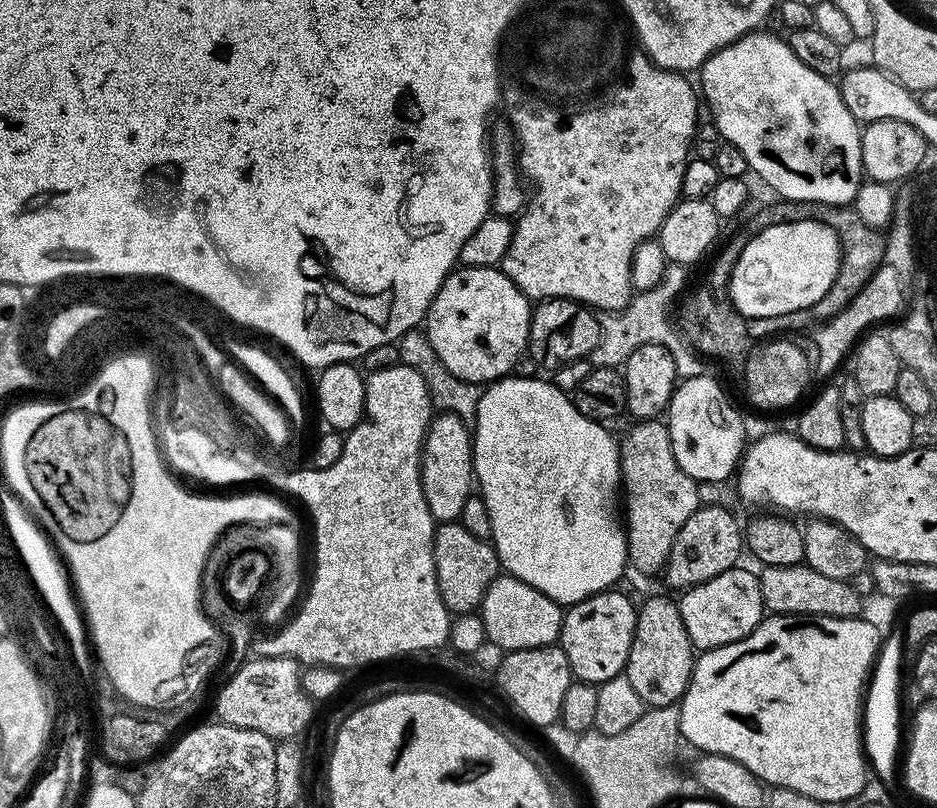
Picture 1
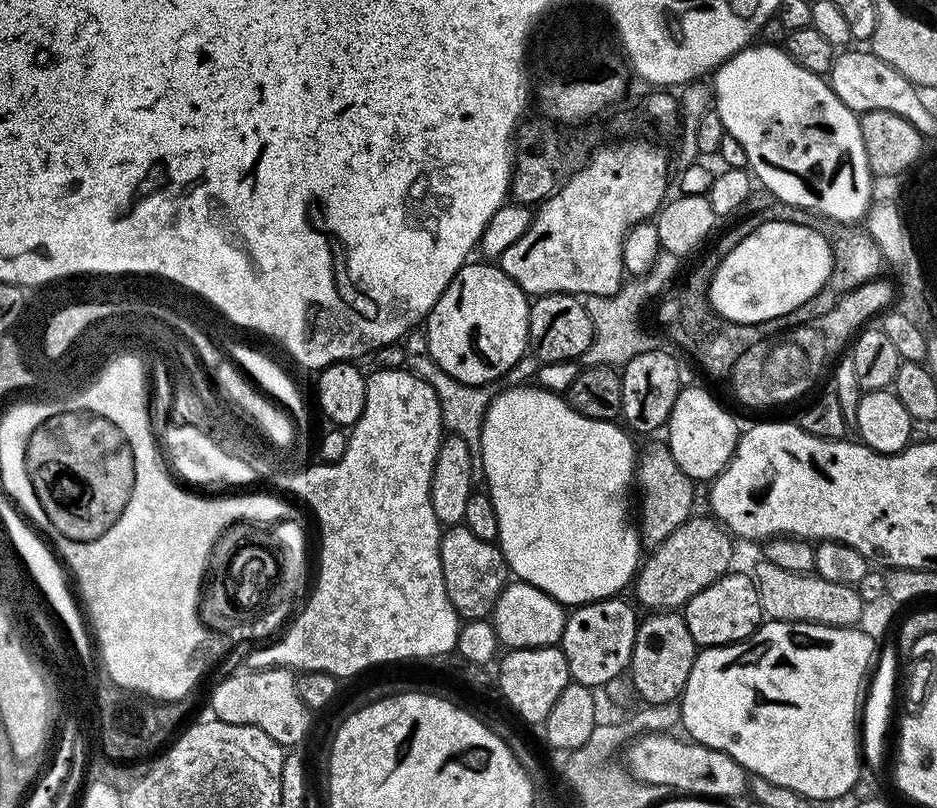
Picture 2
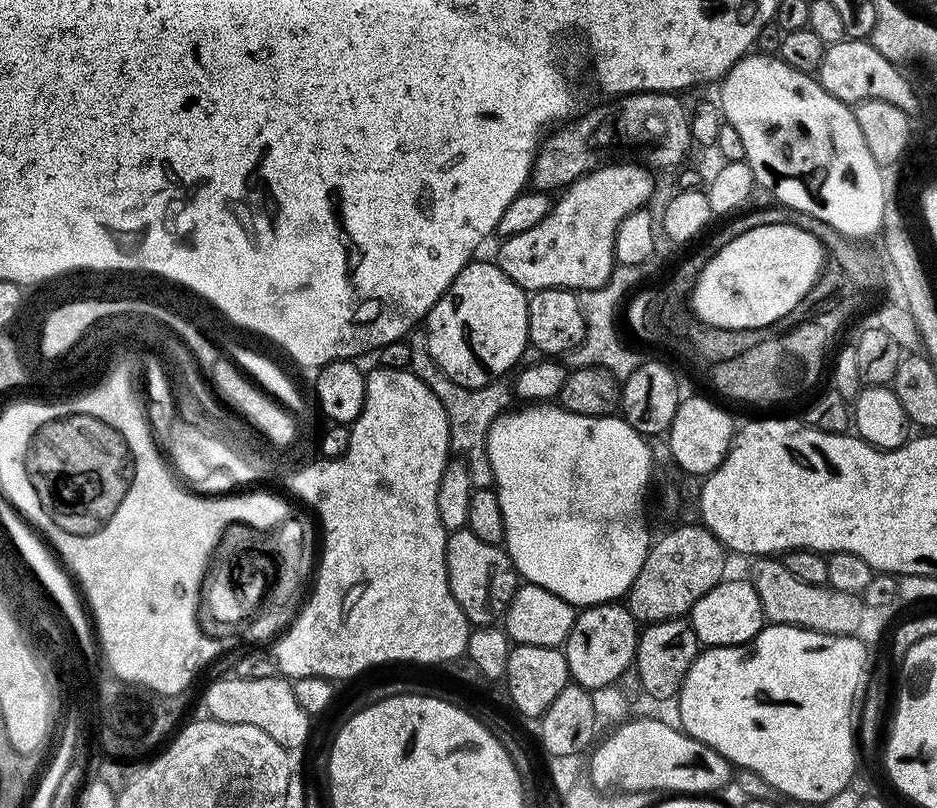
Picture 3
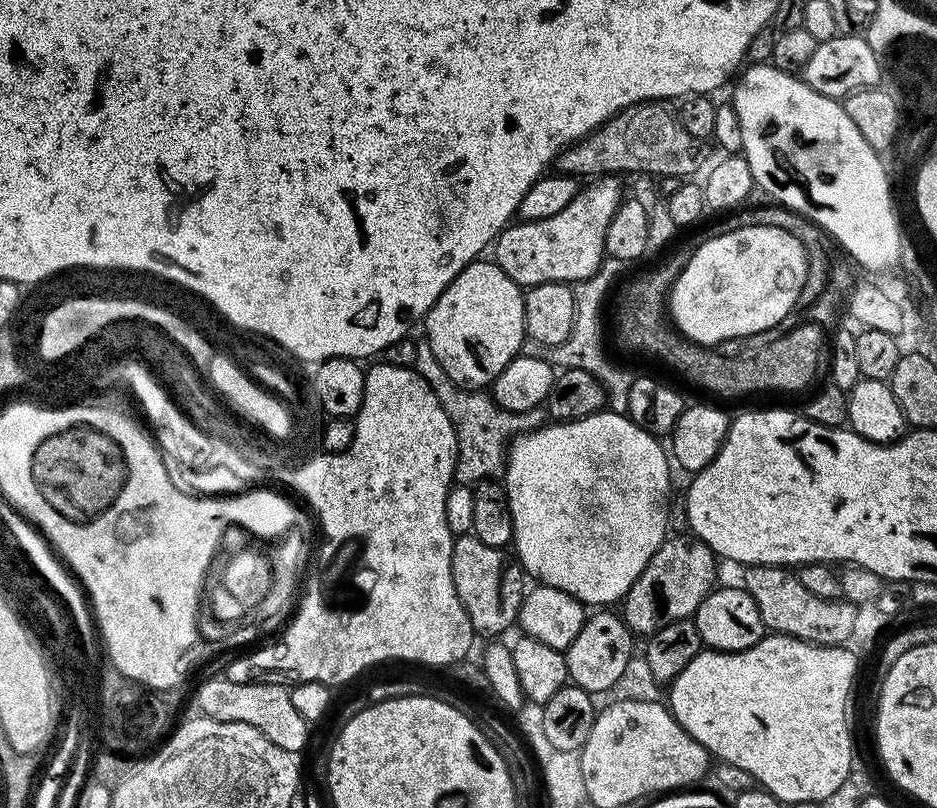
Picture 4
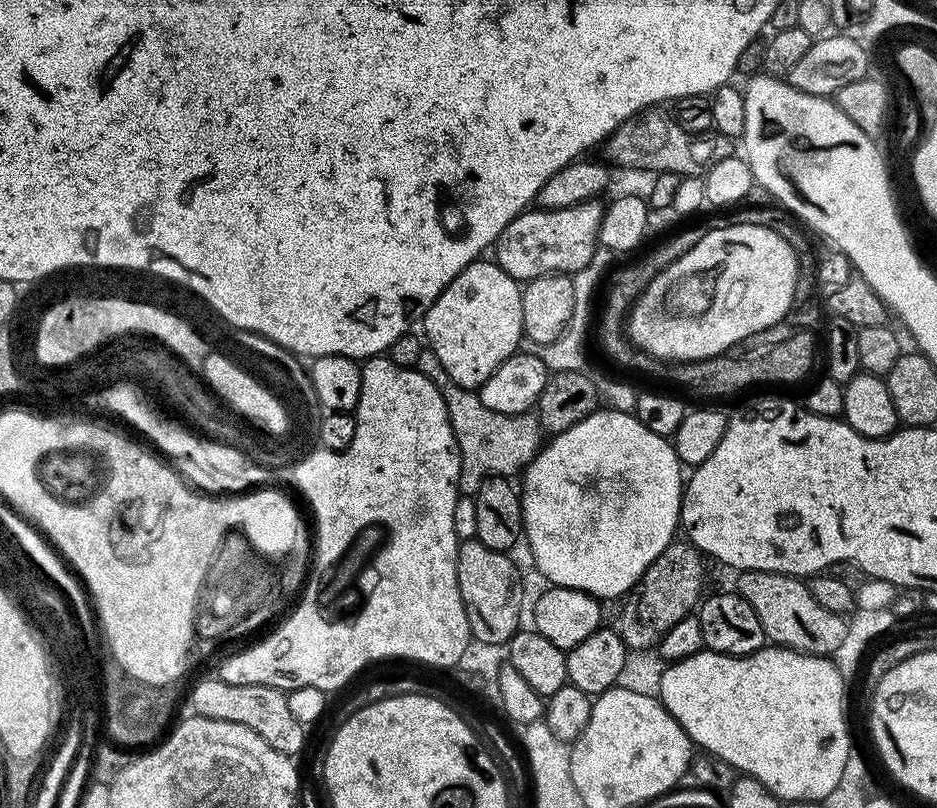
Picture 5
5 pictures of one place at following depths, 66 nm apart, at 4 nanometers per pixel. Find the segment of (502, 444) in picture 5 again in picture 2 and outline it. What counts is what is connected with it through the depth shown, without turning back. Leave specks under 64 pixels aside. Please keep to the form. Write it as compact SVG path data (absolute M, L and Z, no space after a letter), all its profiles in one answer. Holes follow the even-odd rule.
M413 330L408 333L403 341L404 358L407 367L418 378L422 378L438 394L438 406L442 410L444 427L451 435L462 438L469 446L476 446L480 443L482 434L482 422L486 418L486 410L489 402L492 401L493 393L487 387L479 384L463 384L458 378L450 378L438 362L430 354L427 335L423 331Z

